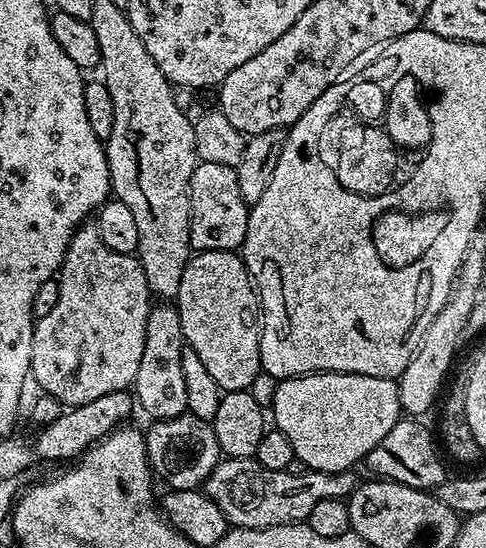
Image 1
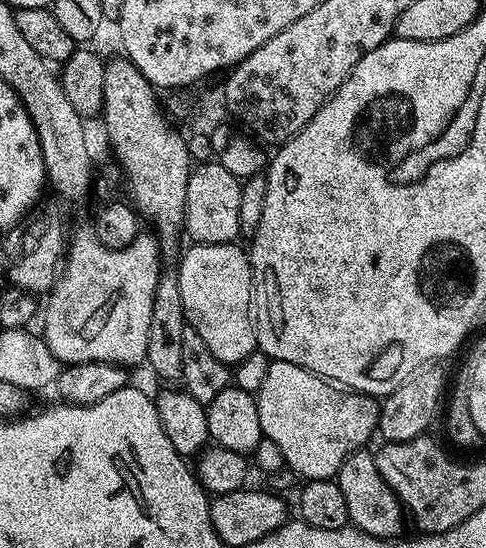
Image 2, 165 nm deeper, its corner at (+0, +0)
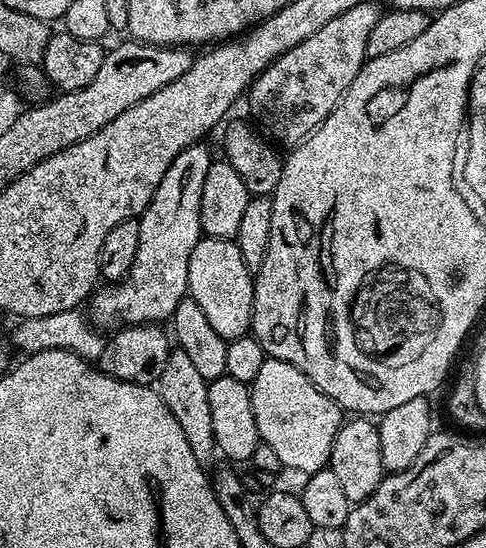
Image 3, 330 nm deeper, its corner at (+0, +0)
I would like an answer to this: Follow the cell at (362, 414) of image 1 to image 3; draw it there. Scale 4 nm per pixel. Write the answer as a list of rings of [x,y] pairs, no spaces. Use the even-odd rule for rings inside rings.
[[[271,358],[262,362],[262,370],[258,370],[258,378],[254,378],[250,391],[260,439],[278,454],[285,469],[311,474],[328,467],[334,438],[346,419],[330,397],[322,394],[322,390],[318,390],[302,370],[290,366],[290,362]]]

